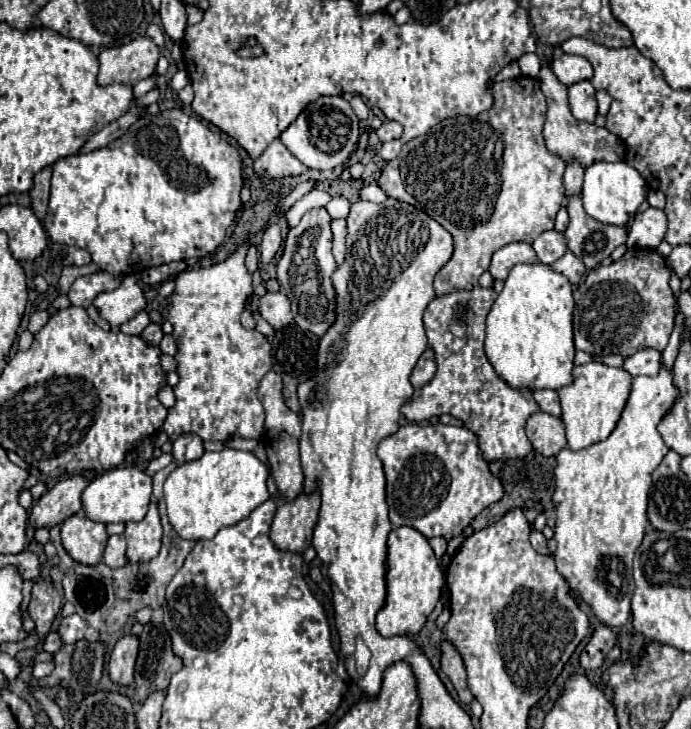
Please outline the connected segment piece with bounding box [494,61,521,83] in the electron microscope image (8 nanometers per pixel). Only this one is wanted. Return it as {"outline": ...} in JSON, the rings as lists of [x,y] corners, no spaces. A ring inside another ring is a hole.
{"outline":[[[517,61],[508,64],[497,76],[494,78],[494,83],[501,82],[506,79],[518,78],[521,75],[521,71]]]}

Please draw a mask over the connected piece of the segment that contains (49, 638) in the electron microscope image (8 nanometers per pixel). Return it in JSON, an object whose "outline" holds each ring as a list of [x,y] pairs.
{"outline":[[[49,632],[49,634],[45,636],[45,640],[43,640],[43,650],[51,652],[51,654],[55,654],[61,646],[63,646],[63,640],[61,640],[59,632]]]}

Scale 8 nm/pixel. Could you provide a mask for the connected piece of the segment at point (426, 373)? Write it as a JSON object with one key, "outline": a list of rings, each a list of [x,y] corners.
{"outline":[[[425,350],[411,374],[411,384],[413,388],[419,388],[419,386],[425,386],[435,374],[435,360],[433,360],[433,352],[431,350]]]}

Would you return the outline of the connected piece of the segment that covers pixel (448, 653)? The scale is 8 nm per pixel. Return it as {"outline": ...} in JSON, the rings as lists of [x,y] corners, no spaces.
{"outline":[[[441,642],[441,670],[453,682],[453,686],[459,694],[459,700],[463,704],[471,704],[475,700],[475,696],[471,694],[471,690],[467,686],[467,670],[465,670],[463,658],[455,652],[455,646],[451,642]]]}

